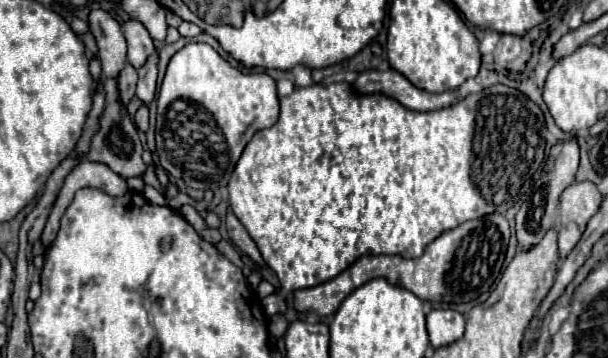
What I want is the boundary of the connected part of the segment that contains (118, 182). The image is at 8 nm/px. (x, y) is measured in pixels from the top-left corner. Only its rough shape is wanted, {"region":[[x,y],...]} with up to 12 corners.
{"region":[[92,161],[78,163],[66,177],[42,233],[50,247],[60,219],[78,189],[102,189],[112,197],[128,191],[126,179]]}

